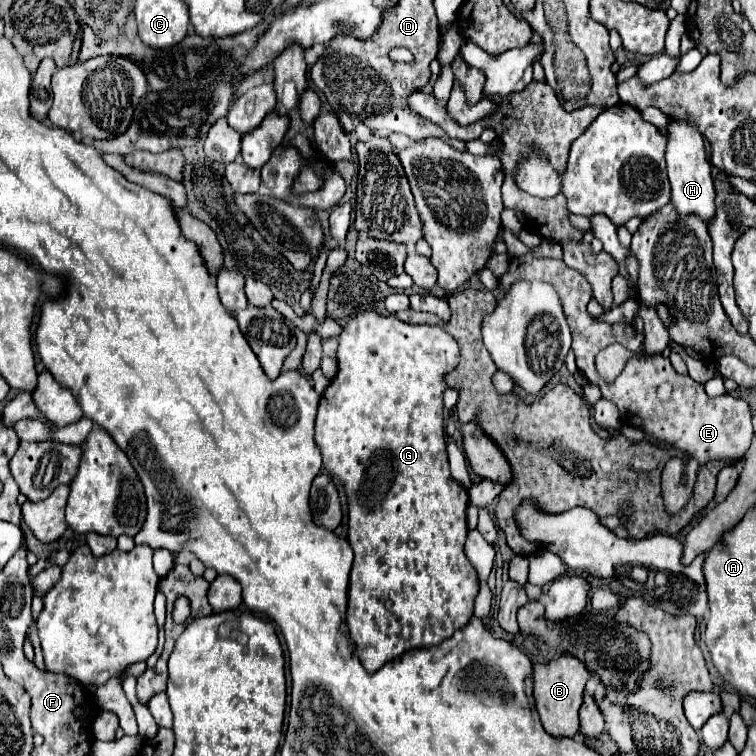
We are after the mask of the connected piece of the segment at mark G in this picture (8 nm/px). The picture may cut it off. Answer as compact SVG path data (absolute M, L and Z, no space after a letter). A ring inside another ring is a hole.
M364 311L356 317L350 317L338 337L338 373L326 387L320 397L318 417L316 417L316 443L322 449L322 459L326 471L344 483L348 495L348 541L354 549L354 567L350 575L350 593L348 593L348 613L346 623L350 629L350 637L358 647L358 657L368 671L378 671L384 663L392 661L394 657L418 649L418 647L432 647L442 643L444 639L452 637L452 633L464 627L474 611L474 599L478 595L478 575L476 569L468 563L464 555L464 541L468 535L466 527L466 507L468 495L466 489L460 487L448 467L446 457L446 437L444 437L444 421L442 421L442 395L446 391L444 377L448 371L456 367L460 361L460 351L456 339L448 335L438 325L406 325L394 315L382 315L376 311Z

